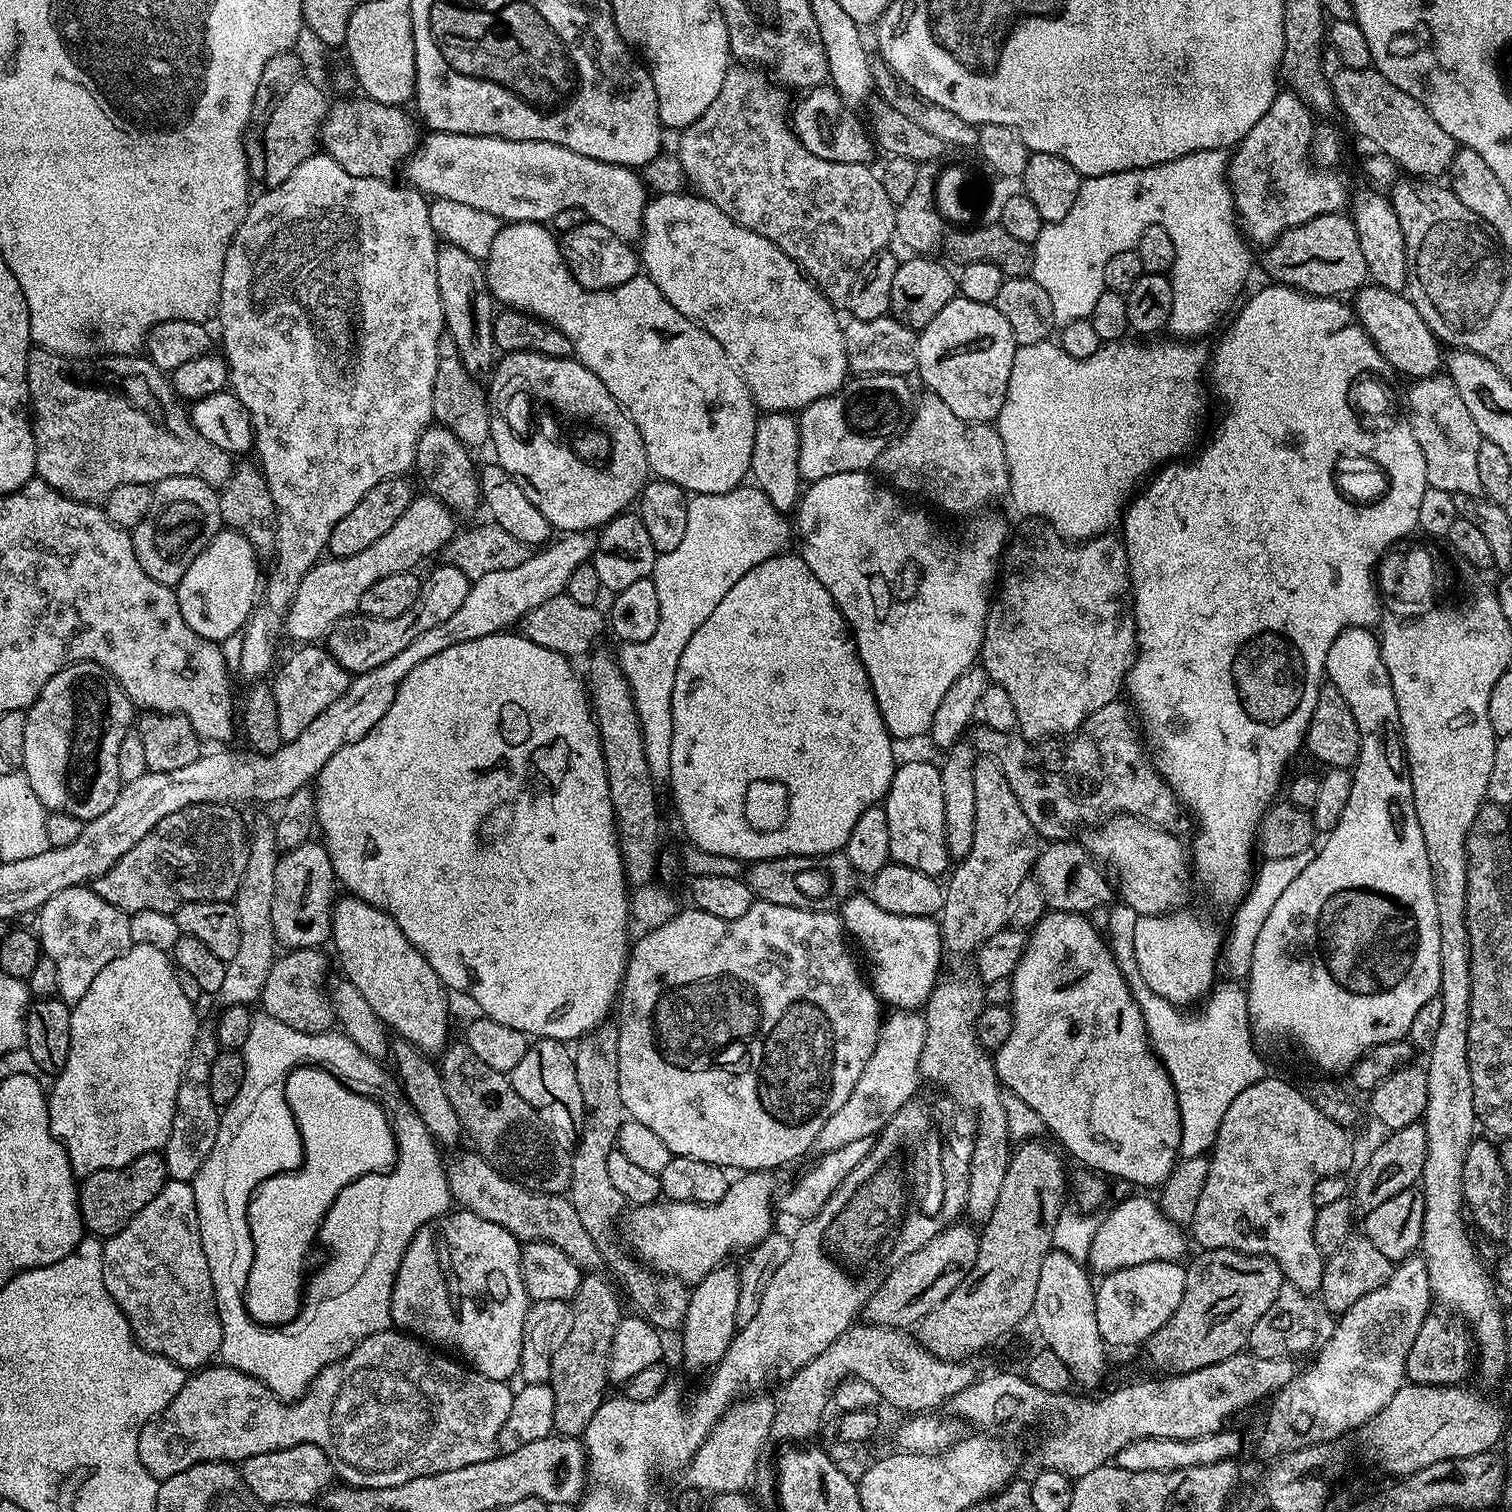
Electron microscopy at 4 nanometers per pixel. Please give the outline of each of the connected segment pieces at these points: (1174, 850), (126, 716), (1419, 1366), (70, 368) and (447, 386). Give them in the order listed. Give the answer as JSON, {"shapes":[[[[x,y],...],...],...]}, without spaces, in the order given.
{"shapes":[[[[1121,814],[1093,827],[1086,839],[1086,847],[1097,861],[1116,871],[1120,879],[1118,896],[1139,916],[1162,916],[1175,912],[1188,896],[1190,854],[1171,831],[1150,824],[1139,816]]],[[[83,660],[62,669],[46,686],[42,694],[26,712],[26,746],[24,747],[23,773],[30,782],[38,802],[49,813],[63,812],[75,820],[89,821],[106,814],[118,798],[122,781],[118,774],[118,750],[122,738],[133,727],[134,705],[118,681],[105,668],[93,660]]],[[[1444,1310],[1429,1311],[1418,1326],[1418,1338],[1406,1354],[1405,1377],[1413,1384],[1463,1385],[1468,1371],[1474,1368],[1474,1341],[1471,1331],[1457,1317]]],[[[33,347],[28,353],[28,398],[30,401],[30,415],[32,418],[32,433],[36,447],[36,476],[48,483],[51,488],[57,488],[63,496],[78,500],[81,504],[96,504],[108,499],[118,486],[123,484],[147,484],[157,480],[165,480],[167,476],[197,476],[202,482],[213,486],[223,486],[232,476],[234,467],[233,457],[226,450],[214,446],[214,442],[206,442],[198,430],[194,430],[191,419],[176,409],[178,397],[172,391],[169,377],[147,355],[113,356],[101,355],[100,360],[93,358],[73,358],[65,354],[59,356],[45,348]]],[[[443,335],[438,338],[438,370],[434,374],[434,398],[432,399],[432,419],[440,424],[454,438],[458,438],[469,450],[476,450],[479,444],[489,443],[490,416],[488,414],[488,398],[485,389],[480,389],[477,381],[462,366],[462,358],[458,358],[458,350],[454,338]]]]}

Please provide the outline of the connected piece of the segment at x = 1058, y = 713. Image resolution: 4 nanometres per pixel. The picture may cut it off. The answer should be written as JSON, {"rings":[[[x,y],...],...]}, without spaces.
{"rings":[[[1035,518],[1025,519],[1024,524],[1016,528],[1016,533],[1011,533],[1006,547],[1002,553],[1002,579],[999,581],[1000,593],[995,593],[991,601],[986,626],[984,627],[984,641],[980,647],[979,663],[988,675],[991,683],[1002,686],[1006,694],[1010,694],[1010,702],[1014,702],[1014,714],[1019,731],[1024,739],[1033,742],[1044,742],[1047,736],[1071,737],[1084,721],[1085,716],[1094,714],[1094,710],[1102,710],[1102,706],[1117,703],[1116,696],[1125,691],[1128,672],[1136,661],[1136,620],[1132,616],[1130,603],[1130,581],[1128,579],[1128,555],[1124,549],[1123,539],[1115,535],[1105,534],[1095,536],[1087,542],[1069,542],[1059,536],[1045,520]]]}

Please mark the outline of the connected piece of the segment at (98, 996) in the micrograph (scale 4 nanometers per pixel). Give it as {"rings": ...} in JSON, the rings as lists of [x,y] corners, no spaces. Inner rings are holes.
{"rings":[[[133,944],[131,948],[127,948],[122,954],[118,954],[118,958],[114,958],[114,962],[109,962],[108,965],[102,966],[102,970],[98,970],[98,975],[94,978],[94,982],[90,982],[90,990],[86,990],[86,994],[82,994],[82,998],[77,1004],[71,1005],[70,1054],[66,1058],[64,1069],[55,1073],[53,1080],[56,1081],[53,1082],[52,1088],[50,1084],[47,1098],[50,1130],[52,1135],[60,1141],[68,1155],[73,1176],[83,1178],[94,1174],[98,1170],[125,1168],[126,1165],[134,1162],[142,1154],[160,1152],[170,1138],[170,1126],[174,1122],[178,1086],[182,1082],[182,1074],[186,1070],[186,1062],[192,1053],[194,1038],[198,1031],[196,1008],[192,1005],[191,998],[184,993],[184,988],[180,985],[179,979],[181,980],[181,977],[174,967],[174,961],[169,953],[158,950],[156,946]]]}

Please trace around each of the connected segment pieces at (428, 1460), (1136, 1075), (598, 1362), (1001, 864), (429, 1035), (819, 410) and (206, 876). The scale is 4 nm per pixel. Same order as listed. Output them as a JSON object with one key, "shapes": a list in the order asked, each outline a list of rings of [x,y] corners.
{"shapes":[[[[389,1330],[370,1334],[358,1346],[354,1346],[354,1350],[350,1354],[346,1354],[338,1362],[327,1364],[312,1379],[303,1396],[291,1402],[279,1400],[261,1380],[250,1374],[242,1374],[238,1370],[223,1366],[205,1366],[199,1369],[185,1379],[182,1390],[178,1390],[174,1402],[170,1402],[170,1406],[166,1406],[166,1410],[159,1412],[153,1420],[146,1422],[146,1426],[138,1438],[138,1458],[142,1458],[142,1466],[146,1466],[146,1470],[150,1470],[150,1474],[161,1481],[174,1474],[182,1474],[182,1470],[190,1470],[190,1466],[204,1464],[208,1460],[243,1462],[254,1454],[270,1454],[274,1450],[286,1450],[290,1446],[309,1444],[318,1446],[318,1450],[322,1450],[322,1454],[326,1454],[326,1458],[330,1458],[333,1473],[345,1484],[352,1484],[356,1488],[402,1486],[404,1482],[410,1482],[414,1478],[422,1478],[428,1474],[438,1474],[446,1470],[458,1470],[462,1466],[470,1466],[474,1462],[496,1459],[500,1431],[504,1423],[508,1421],[514,1395],[513,1389],[511,1387],[508,1389],[508,1387],[509,1385],[505,1381],[486,1378],[473,1368],[433,1350],[411,1334],[405,1334],[400,1330]]],[[[1049,910],[1027,933],[1024,953],[1010,977],[1012,983],[1010,1001],[1012,1029],[1010,1030],[1010,1038],[1006,1038],[1006,1042],[1002,1042],[1002,1046],[995,1049],[996,1076],[1011,1095],[1022,1098],[1022,1102],[1026,1102],[1026,1106],[1030,1106],[1030,1110],[1034,1110],[1034,1114],[1038,1114],[1038,1118],[1042,1118],[1045,1129],[1049,1133],[1052,1131],[1060,1139],[1061,1145],[1059,1144],[1059,1147],[1065,1153],[1068,1151],[1078,1163],[1085,1164],[1088,1167],[1085,1169],[1104,1178],[1114,1176],[1118,1180],[1125,1180],[1128,1184],[1137,1184],[1140,1187],[1137,1189],[1140,1190],[1148,1190],[1144,1188],[1156,1190],[1168,1177],[1172,1167],[1176,1165],[1180,1151],[1178,1098],[1168,1077],[1168,1072],[1164,1069],[1164,1064],[1156,1057],[1156,1053],[1152,1051],[1152,1046],[1148,1042],[1148,1031],[1144,1025],[1142,1010],[1132,997],[1132,991],[1128,989],[1128,984],[1124,981],[1120,967],[1116,965],[1111,947],[1106,943],[1101,929],[1099,932],[1088,920],[1091,919],[1087,915],[1078,912],[1053,912]]],[[[588,1274],[581,1279],[570,1301],[570,1334],[566,1334],[566,1342],[562,1342],[550,1366],[548,1384],[554,1394],[554,1430],[561,1436],[581,1437],[598,1406],[606,1398],[604,1391],[610,1388],[608,1355],[622,1319],[622,1311],[620,1300],[608,1282],[609,1277],[596,1275],[600,1274]]],[[[977,759],[974,766],[974,810],[974,840],[970,850],[951,869],[952,881],[947,881],[944,890],[944,911],[938,917],[943,951],[953,952],[956,956],[975,953],[991,936],[1005,931],[1010,898],[1014,895],[1014,889],[1029,879],[1038,855],[1038,837],[1034,826],[1030,826],[1030,818],[1026,818],[1018,798],[1014,798],[1014,790],[1010,790],[1006,774],[994,759]]],[[[344,894],[333,903],[332,906],[332,935],[330,944],[336,947],[336,956],[340,959],[340,968],[343,979],[348,980],[354,986],[358,986],[358,994],[370,1002],[374,1014],[389,1029],[396,1031],[399,1039],[410,1042],[415,1048],[421,1048],[429,1054],[443,1053],[449,1043],[448,1037],[448,996],[444,983],[434,974],[430,962],[418,954],[418,950],[402,934],[398,922],[390,918],[382,910],[370,906],[357,896]]],[[[878,374],[849,379],[840,391],[810,402],[798,413],[800,449],[798,470],[804,482],[830,474],[871,469],[888,445],[904,431],[913,411],[914,395],[903,376]]],[[[191,804],[158,822],[142,842],[138,842],[106,874],[93,880],[91,888],[110,906],[118,906],[118,910],[126,913],[142,910],[158,910],[169,914],[175,913],[186,902],[199,900],[231,901],[238,890],[238,882],[242,882],[242,874],[246,874],[246,862],[250,847],[250,832],[244,829],[244,820],[240,817],[241,809],[230,804]]]]}

